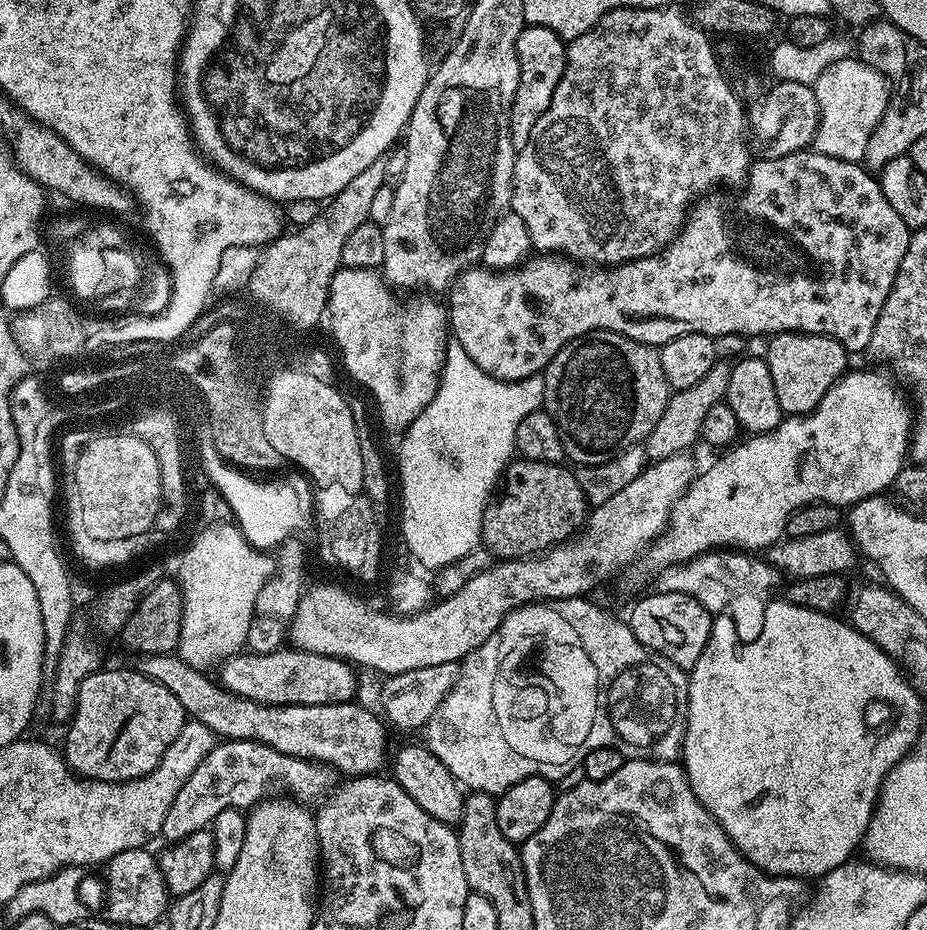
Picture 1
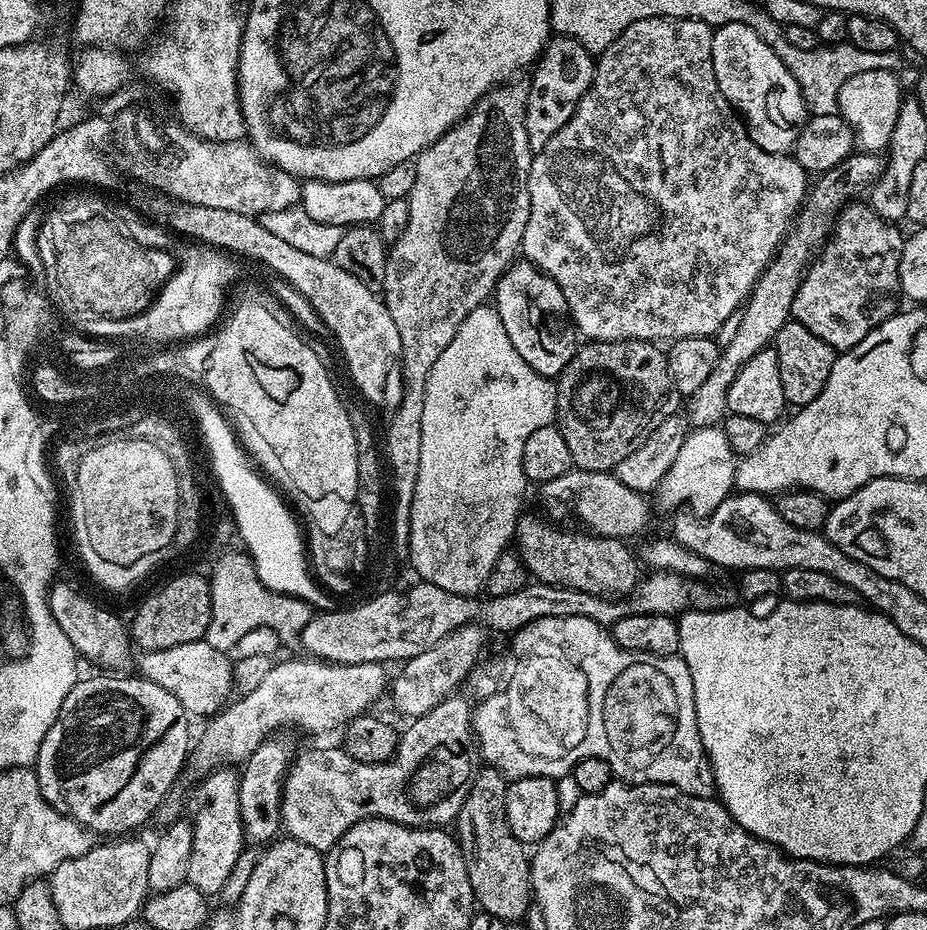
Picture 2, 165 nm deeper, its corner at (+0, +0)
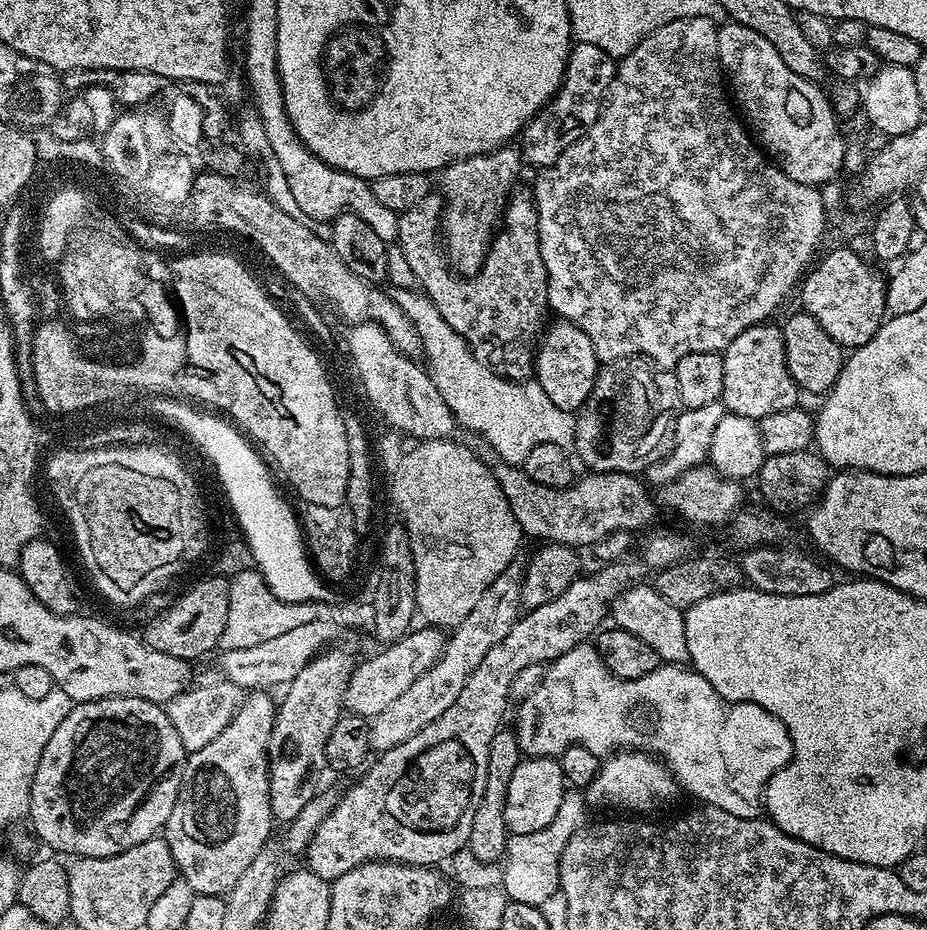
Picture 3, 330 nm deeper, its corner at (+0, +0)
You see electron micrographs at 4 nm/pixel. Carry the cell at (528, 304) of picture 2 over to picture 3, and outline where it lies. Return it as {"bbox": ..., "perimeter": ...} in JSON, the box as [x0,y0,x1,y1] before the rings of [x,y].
{"bbox":[534,318,602,413],"perimeter":[[[556,318],[553,321],[553,324],[551,321],[545,327],[536,349],[534,380],[554,406],[564,412],[575,413],[586,402],[602,364],[596,359],[590,338],[586,338],[581,328],[574,326],[569,320]]]}

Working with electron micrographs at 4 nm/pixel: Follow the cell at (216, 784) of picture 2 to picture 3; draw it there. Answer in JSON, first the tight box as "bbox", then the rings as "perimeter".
{"bbox":[162,690,278,896],"perimeter":[[[264,690],[249,691],[234,718],[226,722],[226,730],[214,742],[202,746],[202,750],[191,753],[182,765],[178,798],[162,836],[170,846],[179,875],[201,896],[224,896],[269,843],[274,817],[270,806],[268,747],[278,704],[268,696],[271,695]]]}

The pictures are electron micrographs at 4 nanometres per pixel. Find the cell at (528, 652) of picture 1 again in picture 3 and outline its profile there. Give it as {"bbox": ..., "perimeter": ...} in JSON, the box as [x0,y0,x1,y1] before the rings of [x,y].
{"bbox":[514,643,792,820],"perimeter":[[[591,643],[579,644],[574,650],[562,654],[562,658],[551,661],[551,663],[547,665],[538,690],[534,690],[534,694],[530,694],[526,699],[519,701],[517,708],[520,709],[516,712],[514,731],[520,743],[520,751],[525,757],[550,756],[558,758],[570,746],[581,744],[582,746],[586,746],[586,750],[590,750],[595,756],[601,758],[607,757],[609,755],[608,744],[612,744],[612,732],[616,732],[616,728],[620,728],[620,716],[624,716],[624,720],[628,720],[628,712],[632,712],[632,704],[636,704],[636,700],[652,700],[652,704],[656,704],[656,708],[660,708],[660,748],[664,748],[664,752],[668,752],[664,763],[676,764],[676,768],[680,768],[680,773],[677,774],[677,776],[684,776],[684,781],[679,784],[679,787],[683,789],[683,791],[688,791],[690,795],[697,796],[697,798],[700,799],[697,801],[699,801],[701,805],[709,804],[718,810],[726,810],[726,814],[734,814],[738,818],[755,820],[761,815],[764,787],[770,782],[770,778],[774,773],[778,770],[782,770],[792,760],[792,739],[786,730],[786,726],[777,716],[770,714],[762,706],[758,706],[757,704],[737,704],[723,700],[714,690],[714,686],[710,686],[710,682],[706,682],[706,678],[702,673],[689,670],[684,666],[661,666],[642,678],[619,680],[619,678],[604,665],[599,652],[596,651]]]}

